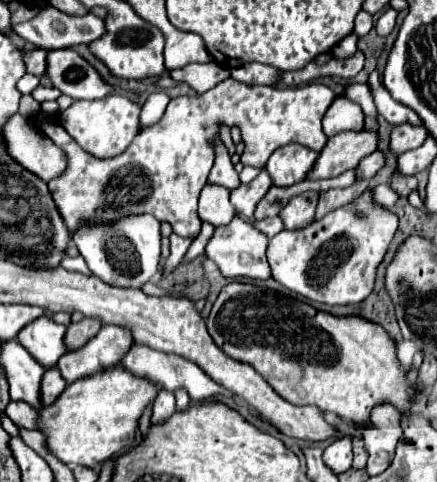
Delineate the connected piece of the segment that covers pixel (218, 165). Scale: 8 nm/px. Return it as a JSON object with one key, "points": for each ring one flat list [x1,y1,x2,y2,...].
{"points":[[221,142,215,144,215,150,217,150,217,156,215,156,215,166,209,174,209,184,217,184,217,186,225,186,227,190,235,190,239,186,239,174,235,172,231,158]]}

